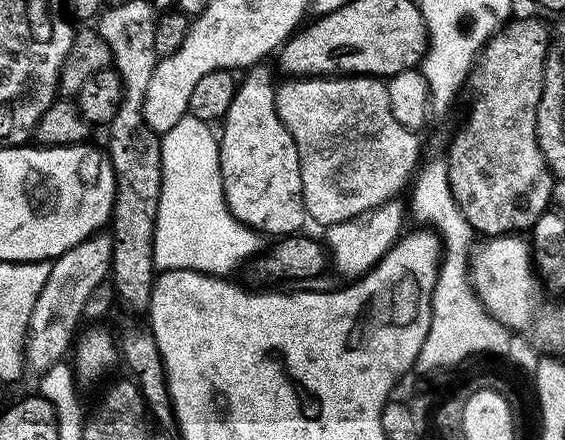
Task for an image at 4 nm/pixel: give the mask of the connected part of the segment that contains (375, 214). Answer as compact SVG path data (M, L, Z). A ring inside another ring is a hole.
M400 199L383 201L378 207L358 215L354 219L346 219L342 223L334 223L323 230L322 244L330 258L331 268L341 278L359 279L365 273L370 272L375 265L386 255L386 251L392 248L400 240L405 232L404 213L406 217L406 205Z

